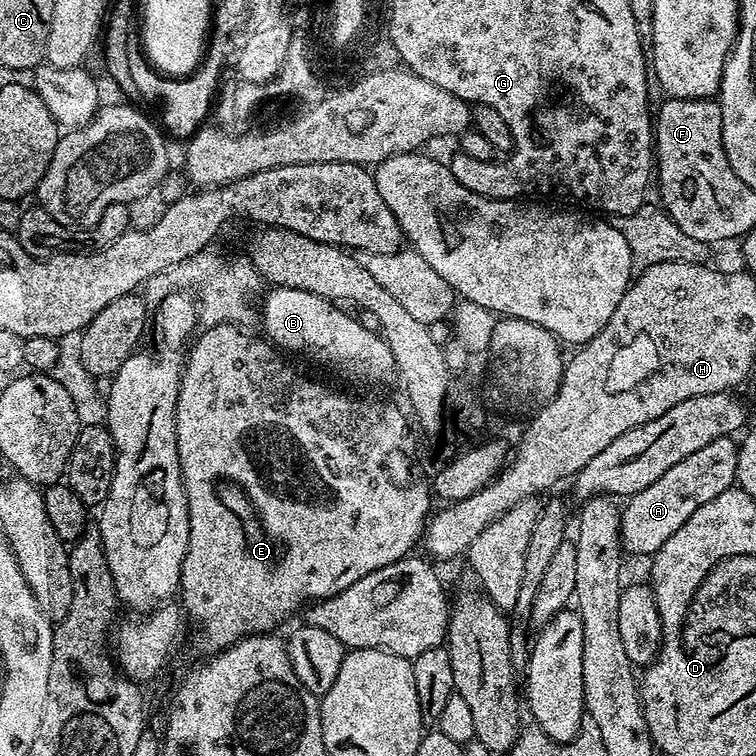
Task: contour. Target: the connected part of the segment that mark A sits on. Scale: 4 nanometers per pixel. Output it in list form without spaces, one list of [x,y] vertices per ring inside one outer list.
[[[723,436],[710,442],[710,446],[702,446],[702,450],[694,450],[694,454],[690,454],[690,458],[682,458],[682,462],[678,462],[678,466],[670,466],[670,470],[666,470],[666,474],[662,474],[662,478],[658,478],[658,482],[650,482],[650,486],[646,486],[646,490],[627,497],[620,513],[620,543],[623,551],[625,553],[633,552],[634,555],[645,556],[645,558],[656,553],[666,542],[666,538],[670,538],[670,534],[674,534],[674,530],[679,530],[690,518],[690,514],[694,514],[694,510],[698,510],[698,506],[706,506],[706,502],[710,502],[710,498],[718,498],[718,494],[722,494],[736,484],[738,456],[737,441],[733,437]]]

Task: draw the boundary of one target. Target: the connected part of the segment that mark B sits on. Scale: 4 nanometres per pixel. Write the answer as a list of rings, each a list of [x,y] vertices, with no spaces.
[[[272,286],[267,290],[262,332],[277,348],[289,353],[305,352],[318,363],[333,368],[338,375],[357,380],[360,384],[376,384],[379,380],[393,379],[396,372],[394,354],[384,337],[364,326],[356,316],[343,312],[344,308],[339,303],[304,289]]]

